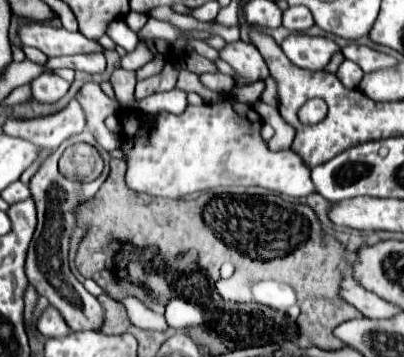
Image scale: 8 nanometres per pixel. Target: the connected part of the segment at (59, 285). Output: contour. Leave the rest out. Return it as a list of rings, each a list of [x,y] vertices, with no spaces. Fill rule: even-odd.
[[[83,131],[79,135],[73,135],[69,137],[57,151],[53,151],[45,161],[43,165],[39,167],[39,171],[33,175],[31,183],[29,183],[29,191],[31,191],[31,197],[35,201],[35,207],[37,207],[37,231],[33,235],[33,241],[29,245],[29,253],[27,253],[27,263],[25,263],[25,271],[27,271],[27,277],[29,277],[29,283],[35,285],[35,289],[39,289],[39,295],[47,297],[49,303],[61,313],[61,317],[65,319],[65,323],[71,327],[71,331],[85,331],[85,329],[93,329],[93,331],[99,331],[101,329],[101,323],[103,323],[103,309],[99,305],[99,301],[85,291],[85,287],[75,279],[75,275],[71,273],[69,269],[69,259],[67,259],[67,251],[69,251],[69,235],[73,231],[73,211],[77,209],[77,201],[81,203],[83,199],[91,199],[97,189],[101,187],[101,183],[107,179],[109,175],[109,153],[103,151],[93,135],[89,131]],[[79,141],[85,141],[89,145],[95,145],[103,159],[105,159],[105,171],[99,175],[97,181],[91,181],[91,183],[73,183],[69,179],[65,179],[59,169],[57,169],[57,161],[61,157],[61,153],[65,151],[65,147],[69,145],[75,145]]]

